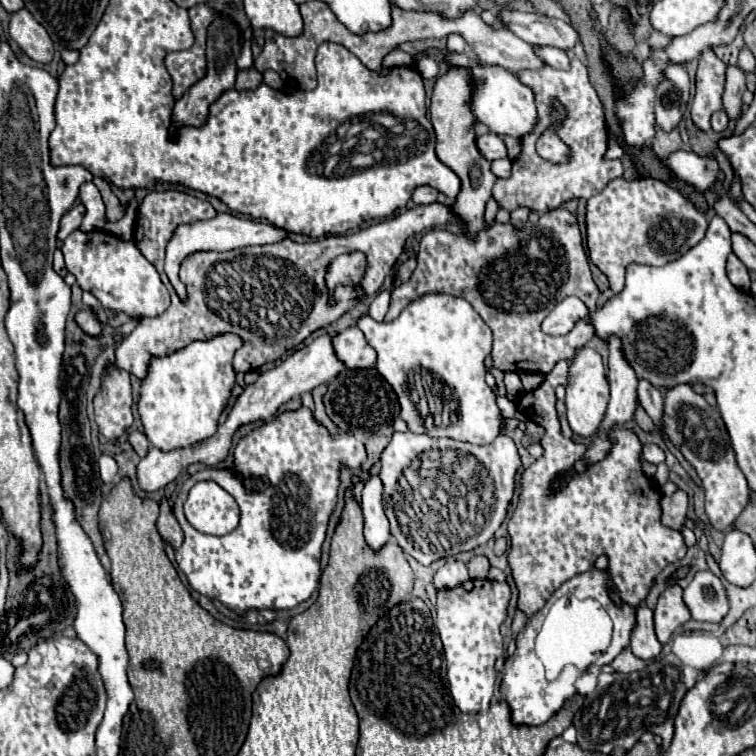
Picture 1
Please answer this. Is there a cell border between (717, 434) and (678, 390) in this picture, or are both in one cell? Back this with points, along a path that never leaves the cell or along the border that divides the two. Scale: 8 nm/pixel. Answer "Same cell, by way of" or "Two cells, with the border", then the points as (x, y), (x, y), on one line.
Same cell, by way of (705, 407)

